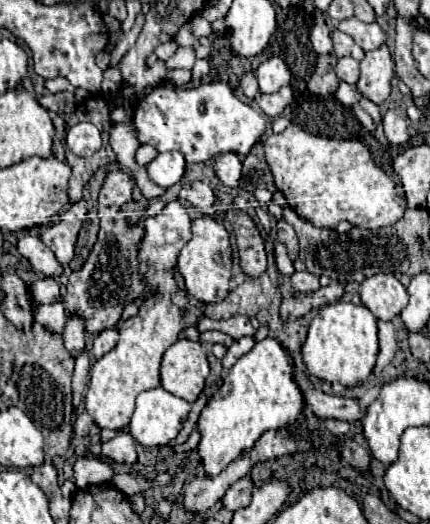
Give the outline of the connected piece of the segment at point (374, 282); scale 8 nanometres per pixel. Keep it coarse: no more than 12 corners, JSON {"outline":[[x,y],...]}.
{"outline":[[395,275],[361,283],[361,303],[381,321],[407,305],[407,289]]}

